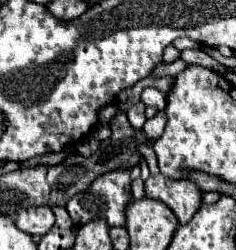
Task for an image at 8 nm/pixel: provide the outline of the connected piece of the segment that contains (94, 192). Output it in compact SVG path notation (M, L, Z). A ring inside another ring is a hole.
M115 170L115 172L103 174L85 192L73 196L65 208L71 216L71 220L75 222L75 226L83 226L83 224L91 222L91 218L105 218L109 226L125 226L125 206L129 204L129 198L131 198L129 184L131 184L129 170Z

